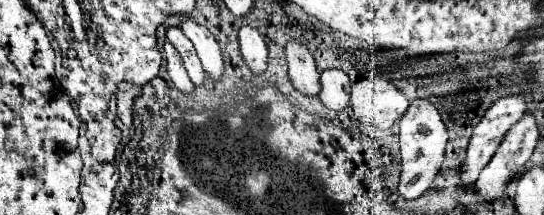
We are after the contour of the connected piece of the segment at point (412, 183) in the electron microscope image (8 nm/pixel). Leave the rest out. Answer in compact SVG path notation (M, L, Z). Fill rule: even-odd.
M428 99L412 101L408 113L398 121L398 125L400 125L400 153L402 153L402 173L398 191L404 199L416 199L426 189L430 189L436 173L440 171L448 133L436 107Z

